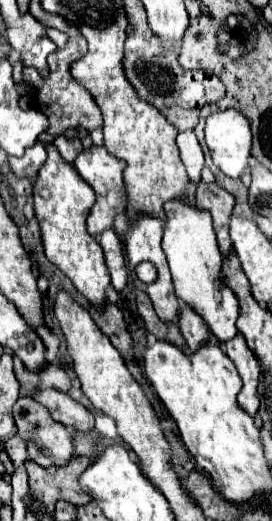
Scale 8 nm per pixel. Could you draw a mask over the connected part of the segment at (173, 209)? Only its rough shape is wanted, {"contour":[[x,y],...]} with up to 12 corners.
{"contour":[[164,204],[162,250],[176,296],[226,342],[238,300],[220,282],[212,218]]}

